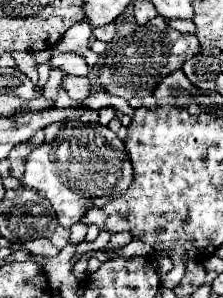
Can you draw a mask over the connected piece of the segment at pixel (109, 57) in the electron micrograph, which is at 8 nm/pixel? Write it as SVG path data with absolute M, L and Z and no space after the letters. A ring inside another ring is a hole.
M154 17L146 25L140 25L132 35L112 41L108 51L98 57L92 83L96 83L96 87L100 87L104 93L124 99L154 95L154 89L166 75L182 69L182 63L200 51L202 49L196 35L178 33L170 29L162 17Z

